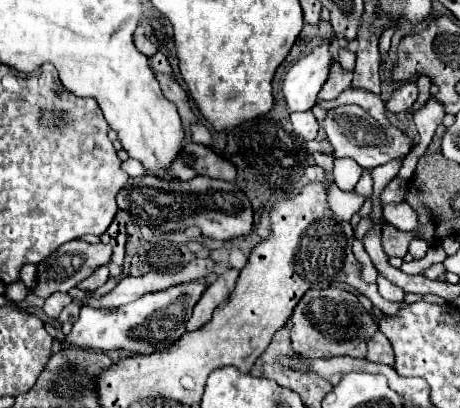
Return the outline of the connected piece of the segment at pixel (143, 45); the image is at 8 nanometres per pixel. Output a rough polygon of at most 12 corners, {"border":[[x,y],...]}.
{"border":[[147,36],[134,39],[136,48],[148,58],[157,47]]}

